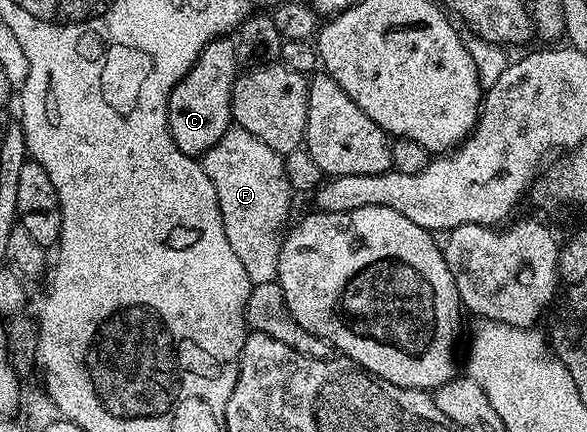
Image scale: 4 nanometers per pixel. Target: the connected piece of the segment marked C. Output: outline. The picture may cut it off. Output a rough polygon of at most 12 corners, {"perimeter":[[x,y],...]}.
{"perimeter":[[213,38],[172,88],[168,128],[201,159],[230,129],[239,73]]}

